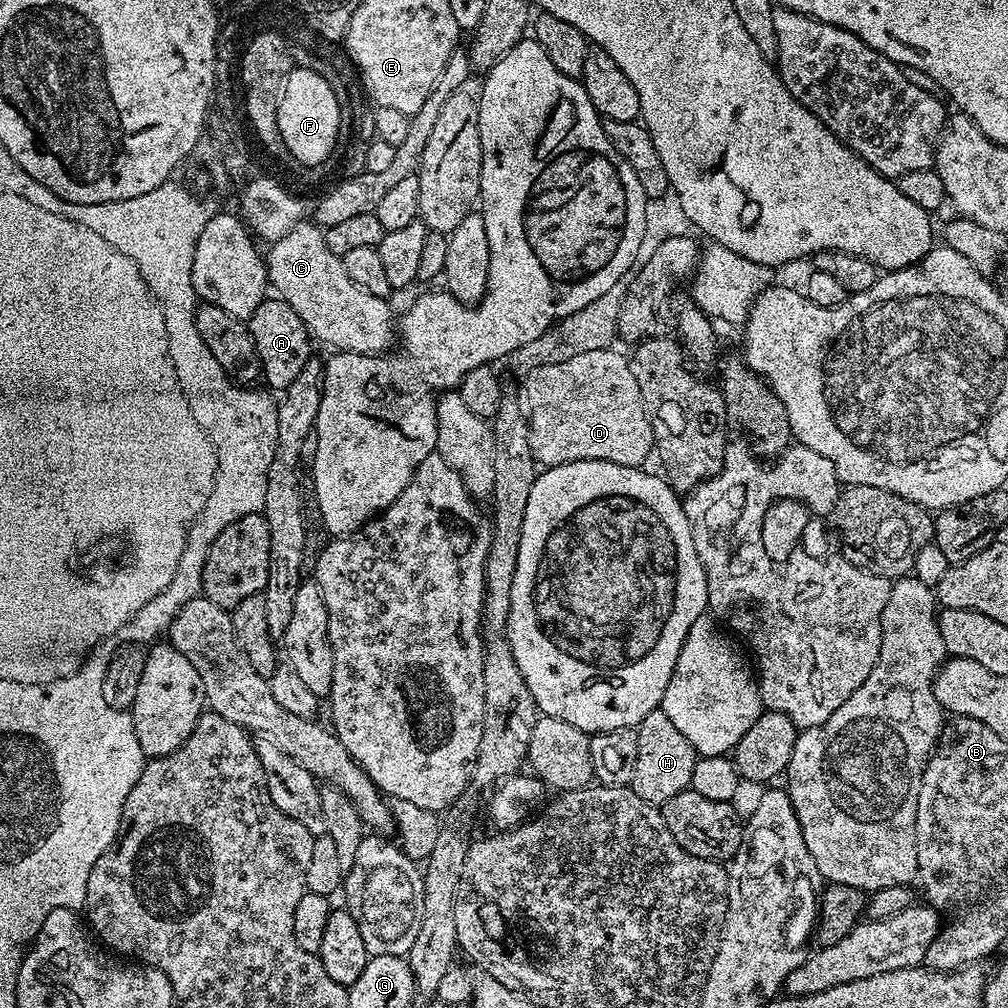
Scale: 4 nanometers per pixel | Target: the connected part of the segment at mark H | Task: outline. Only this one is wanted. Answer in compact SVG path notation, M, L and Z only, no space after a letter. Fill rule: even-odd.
M655 708L650 714L646 714L646 718L642 718L637 738L637 761L630 783L634 794L638 794L638 798L646 802L662 806L670 798L674 798L674 794L689 791L698 757L690 742L686 742L684 735L674 727L674 722L666 718L663 708Z

